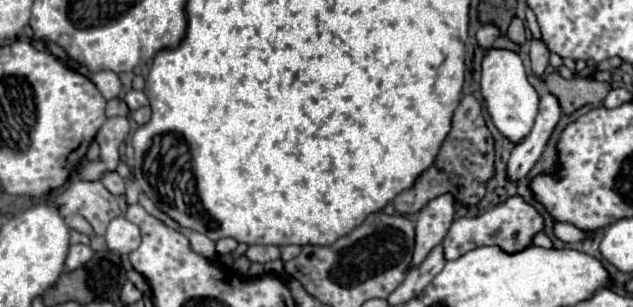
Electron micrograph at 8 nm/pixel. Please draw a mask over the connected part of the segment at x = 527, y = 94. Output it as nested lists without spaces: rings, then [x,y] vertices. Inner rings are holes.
[[[490,48],[484,56],[484,62],[482,62],[480,86],[482,86],[482,96],[486,100],[488,114],[494,122],[494,126],[498,128],[498,132],[504,138],[508,138],[510,142],[520,144],[532,130],[534,118],[538,114],[538,102],[540,102],[538,92],[528,82],[528,76],[526,76],[526,70],[524,70],[520,56],[510,52],[510,50]]]

